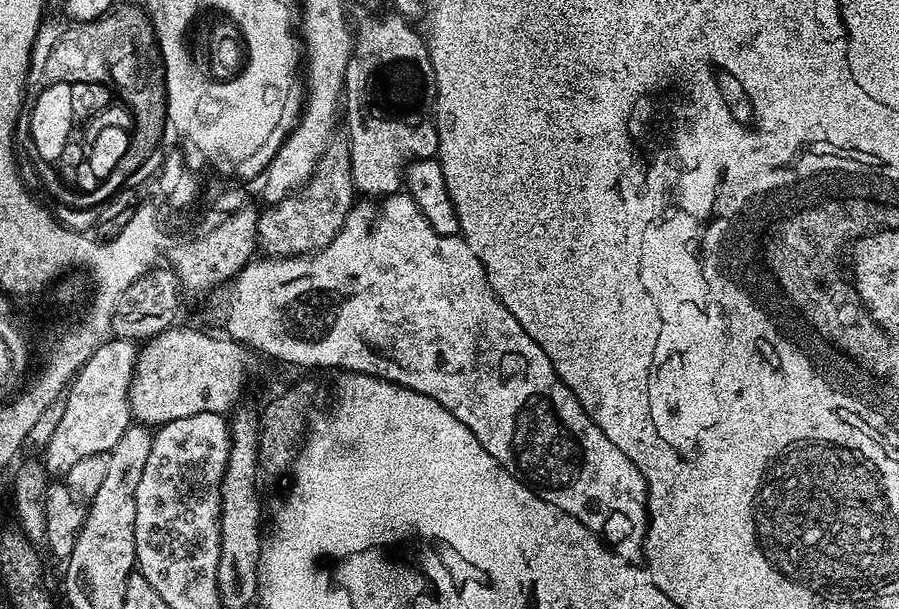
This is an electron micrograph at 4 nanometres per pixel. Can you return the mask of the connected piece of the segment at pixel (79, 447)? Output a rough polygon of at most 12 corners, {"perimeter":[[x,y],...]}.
{"perimeter":[[109,338],[67,391],[42,452],[71,473],[112,451],[134,420],[133,341]]}

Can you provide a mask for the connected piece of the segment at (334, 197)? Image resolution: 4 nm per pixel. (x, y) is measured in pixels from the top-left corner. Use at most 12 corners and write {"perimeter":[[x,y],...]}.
{"perimeter":[[336,138],[311,179],[258,216],[268,258],[319,253],[357,199]]}

